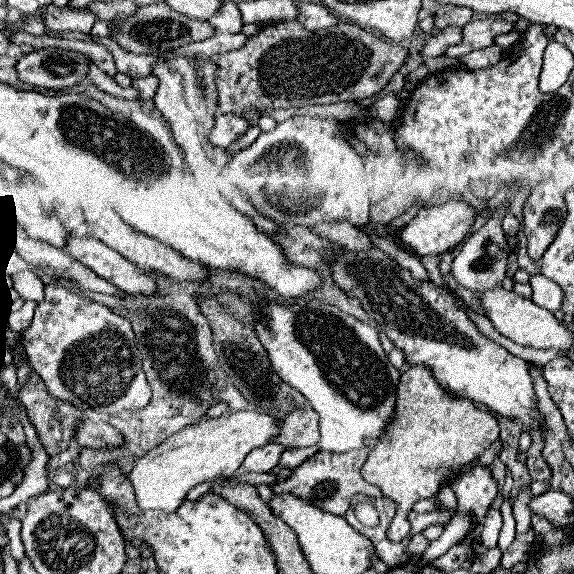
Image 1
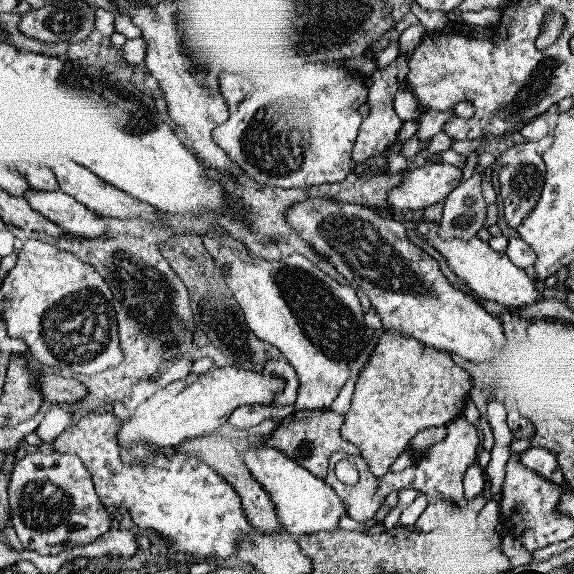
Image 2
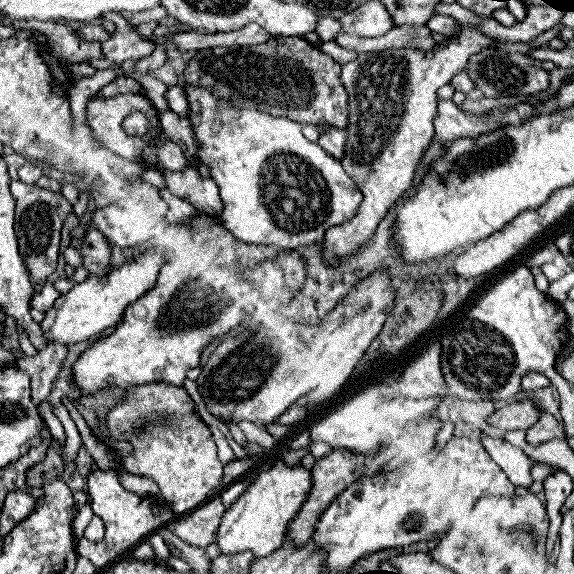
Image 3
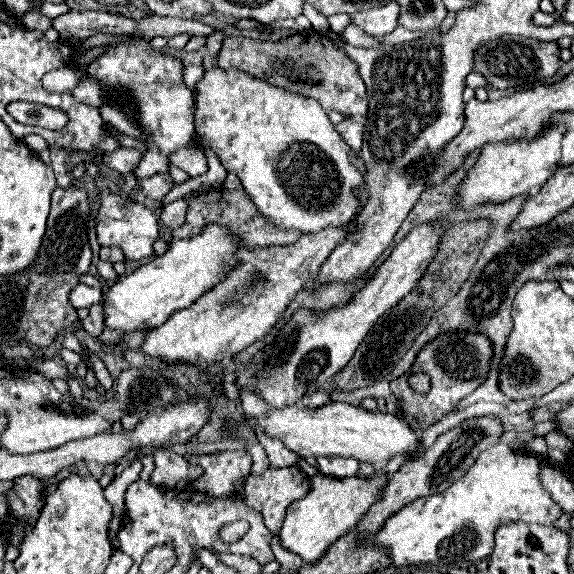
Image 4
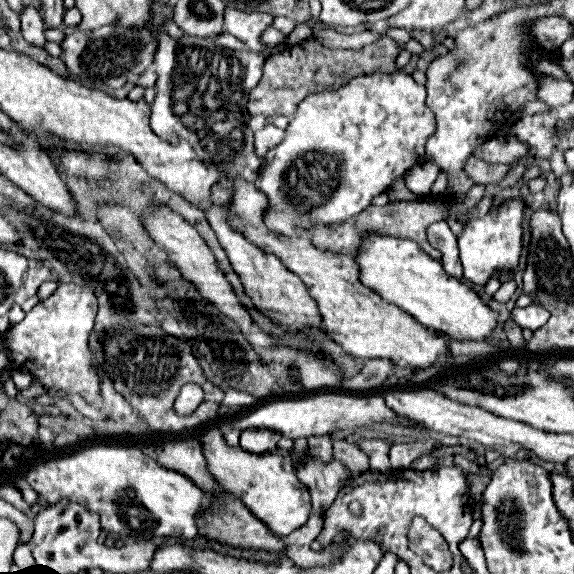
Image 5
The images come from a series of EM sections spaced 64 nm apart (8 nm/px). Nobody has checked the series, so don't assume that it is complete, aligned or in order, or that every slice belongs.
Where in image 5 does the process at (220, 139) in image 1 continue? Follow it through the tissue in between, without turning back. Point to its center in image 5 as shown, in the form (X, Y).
(272, 134)

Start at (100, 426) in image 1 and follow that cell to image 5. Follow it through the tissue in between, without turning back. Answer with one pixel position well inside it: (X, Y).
(16, 421)

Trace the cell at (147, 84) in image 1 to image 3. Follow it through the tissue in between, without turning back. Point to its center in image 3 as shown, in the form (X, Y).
(452, 121)

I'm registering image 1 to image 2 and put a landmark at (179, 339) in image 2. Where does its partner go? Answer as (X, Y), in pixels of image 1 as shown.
(200, 379)

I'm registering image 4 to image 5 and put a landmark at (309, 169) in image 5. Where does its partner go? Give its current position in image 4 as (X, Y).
(304, 159)

